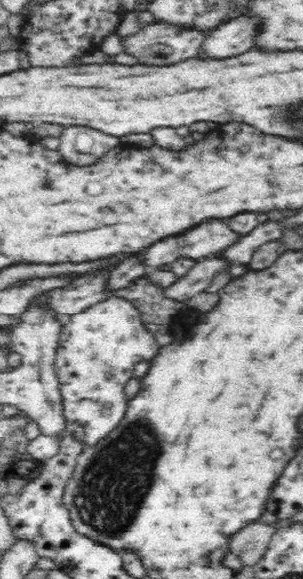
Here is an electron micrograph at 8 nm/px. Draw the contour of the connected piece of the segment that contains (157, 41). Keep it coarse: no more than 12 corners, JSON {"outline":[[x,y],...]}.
{"outline":[[155,21],[121,38],[144,64],[200,54],[208,32]]}

